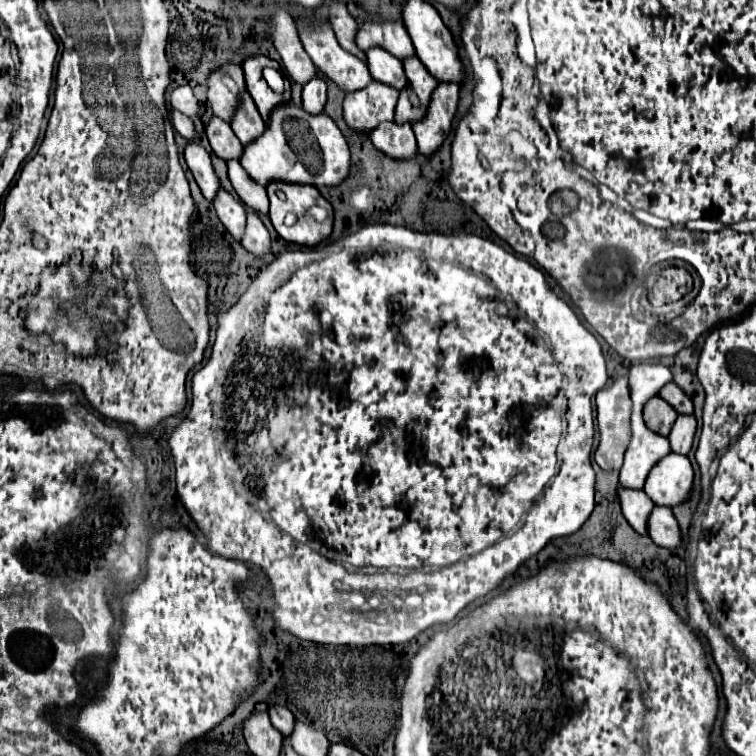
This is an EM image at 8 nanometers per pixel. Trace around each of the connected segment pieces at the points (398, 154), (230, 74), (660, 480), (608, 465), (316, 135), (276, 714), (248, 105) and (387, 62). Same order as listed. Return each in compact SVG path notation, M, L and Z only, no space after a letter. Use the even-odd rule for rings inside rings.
M382 121L368 135L380 151L394 159L410 159L418 151L410 123L398 125L396 121Z
M226 63L220 69L214 69L208 75L206 103L214 115L228 121L228 113L232 113L232 105L236 105L236 97L240 95L240 89L246 89L246 85L240 65Z
M668 453L648 473L644 491L656 505L674 507L688 499L694 471L686 455Z
M628 376L618 377L610 387L604 387L596 393L596 411L598 411L598 431L600 431L600 443L594 451L594 461L604 471L614 471L622 467L624 449L628 447L630 437L630 417L632 401L630 398Z
M286 101L276 105L264 131L248 145L244 145L240 165L260 185L268 181L308 183L308 185L338 185L350 169L350 151L344 135L326 113L308 113L302 105Z
M270 705L268 709L270 713L270 721L272 725L282 733L282 735L290 735L292 733L292 725L294 725L294 715L286 705Z
M246 91L240 95L240 101L232 115L230 125L242 143L252 141L252 137L256 137L256 133L260 133L260 125L264 125L264 119L260 117L252 97Z
M382 47L366 49L366 61L370 67L370 75L374 79L384 81L396 89L402 89L404 85L408 85L408 81L404 77L402 61L392 57L392 53L388 53L386 49L382 49Z

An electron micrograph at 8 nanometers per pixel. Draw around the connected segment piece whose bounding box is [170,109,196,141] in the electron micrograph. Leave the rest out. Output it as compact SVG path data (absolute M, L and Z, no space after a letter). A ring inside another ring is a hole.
M172 109L170 119L172 119L174 129L176 129L184 139L188 139L188 141L190 141L190 139L194 139L194 137L196 137L196 129L194 129L192 121L190 121L184 113L180 113L178 109Z

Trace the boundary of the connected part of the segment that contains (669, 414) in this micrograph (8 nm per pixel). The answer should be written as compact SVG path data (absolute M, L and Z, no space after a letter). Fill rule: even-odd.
M652 397L646 405L644 405L644 421L646 425L660 435L668 435L674 421L676 421L676 409L672 409L672 405L668 405L664 399L660 397Z

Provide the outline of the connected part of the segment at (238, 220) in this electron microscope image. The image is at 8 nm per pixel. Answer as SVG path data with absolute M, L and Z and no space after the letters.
M218 189L216 197L214 197L214 209L220 217L220 221L226 225L226 229L230 231L230 235L240 241L240 233L244 231L244 221L246 221L246 209L244 205L234 199L226 189Z

